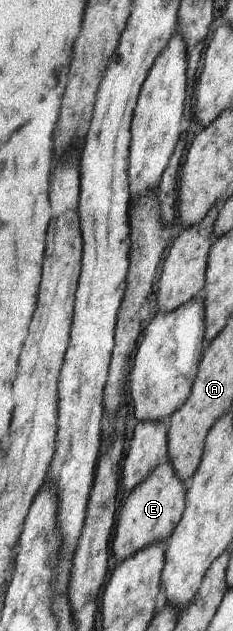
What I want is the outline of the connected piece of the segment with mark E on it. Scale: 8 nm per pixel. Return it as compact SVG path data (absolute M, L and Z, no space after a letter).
M169 461L158 463L147 477L126 495L118 511L118 519L109 543L111 559L120 562L146 545L166 541L180 522L185 507L186 491L183 482L174 474Z

